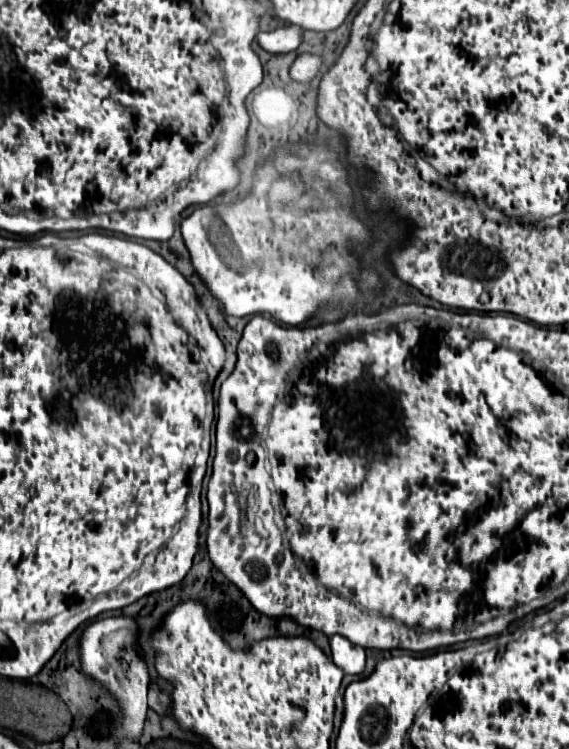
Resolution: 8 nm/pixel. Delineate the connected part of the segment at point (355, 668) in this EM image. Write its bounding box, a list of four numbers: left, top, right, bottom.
[331,634,365,676]

